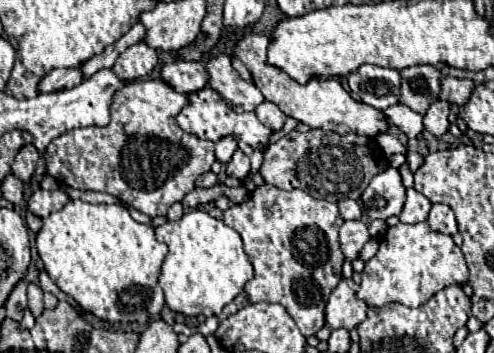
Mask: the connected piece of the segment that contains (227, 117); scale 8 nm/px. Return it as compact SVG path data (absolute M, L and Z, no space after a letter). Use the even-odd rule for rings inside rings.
M208 86L202 88L202 90L198 90L198 92L188 94L188 100L190 100L190 104L188 104L188 106L178 114L178 118L176 118L176 122L178 122L178 126L180 126L182 130L192 132L192 134L196 134L196 136L200 136L200 138L206 138L206 140L212 140L212 142L218 142L218 140L224 138L224 136L232 136L232 138L236 138L238 148L240 148L246 156L250 156L254 150L266 152L266 148L268 148L268 144L270 144L272 130L270 130L268 126L264 126L254 112L242 112L242 114L234 112L232 108L228 108L228 106L224 104L222 96L220 96L216 90L208 88Z

